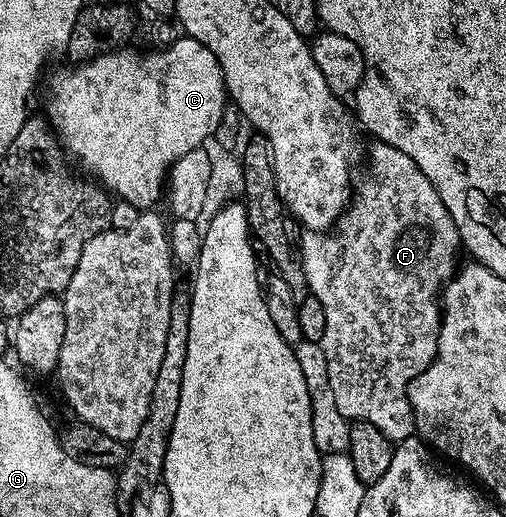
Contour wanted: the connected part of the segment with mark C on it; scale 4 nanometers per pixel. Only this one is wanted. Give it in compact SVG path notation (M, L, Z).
M180 35L176 44L171 44L168 48L162 50L151 50L155 52L149 53L148 56L139 57L137 53L127 51L106 52L104 56L99 56L96 60L89 60L80 63L78 66L71 67L75 69L63 68L60 72L53 73L51 76L51 97L47 100L45 116L55 135L58 136L59 143L63 145L64 153L76 165L79 163L88 172L88 174L86 173L88 177L96 176L96 178L91 178L98 181L108 193L114 194L118 199L129 202L133 206L140 208L140 210L151 210L156 207L155 203L158 202L159 195L162 192L164 195L165 181L168 179L171 165L179 157L189 154L189 150L204 147L208 143L206 140L210 141L214 137L217 126L221 122L221 114L224 108L228 107L229 97L227 87L223 84L223 71L217 62L217 58L213 58L213 54L209 49L201 46L201 42L197 42L189 35Z

